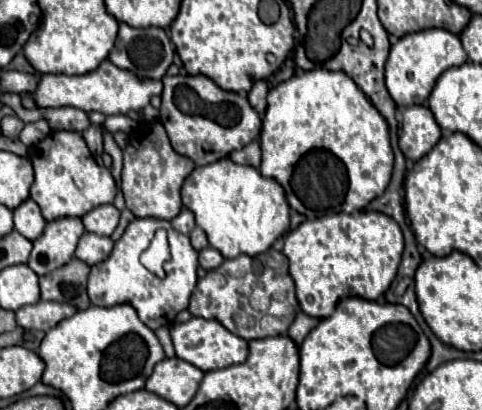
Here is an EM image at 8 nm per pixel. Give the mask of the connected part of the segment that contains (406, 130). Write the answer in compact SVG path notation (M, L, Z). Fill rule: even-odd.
M412 105L402 113L402 129L400 129L400 151L406 159L424 157L440 139L440 127L432 119L428 107Z

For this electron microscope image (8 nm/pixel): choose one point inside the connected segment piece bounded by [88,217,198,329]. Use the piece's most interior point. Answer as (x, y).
(121, 278)

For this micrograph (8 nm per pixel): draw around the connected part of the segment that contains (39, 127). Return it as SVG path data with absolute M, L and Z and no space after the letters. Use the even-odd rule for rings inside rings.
M36 121L36 123L26 123L26 127L20 133L20 141L28 147L36 145L42 139L47 137L51 132L50 127L46 121Z

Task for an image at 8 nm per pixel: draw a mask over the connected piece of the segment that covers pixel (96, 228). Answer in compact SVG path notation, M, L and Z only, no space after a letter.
M100 205L82 217L86 231L96 235L112 235L120 221L120 211L114 205Z

